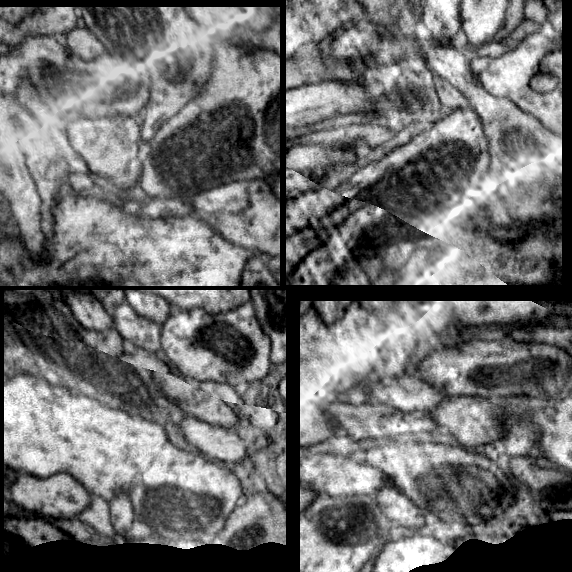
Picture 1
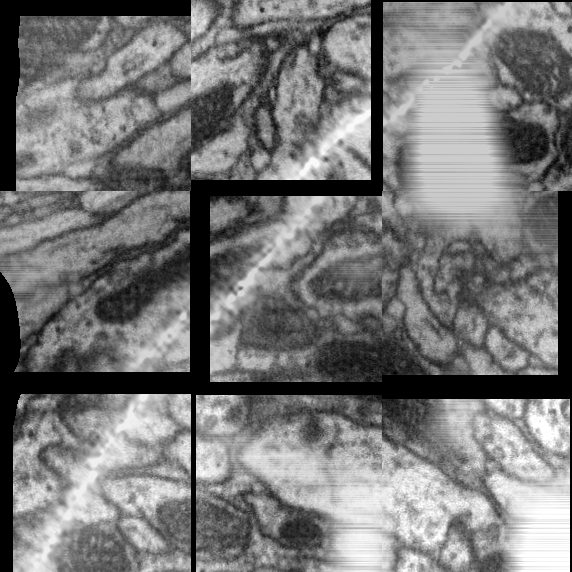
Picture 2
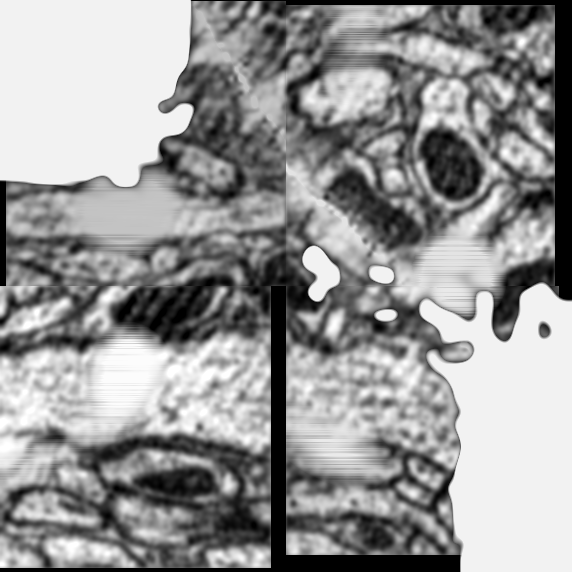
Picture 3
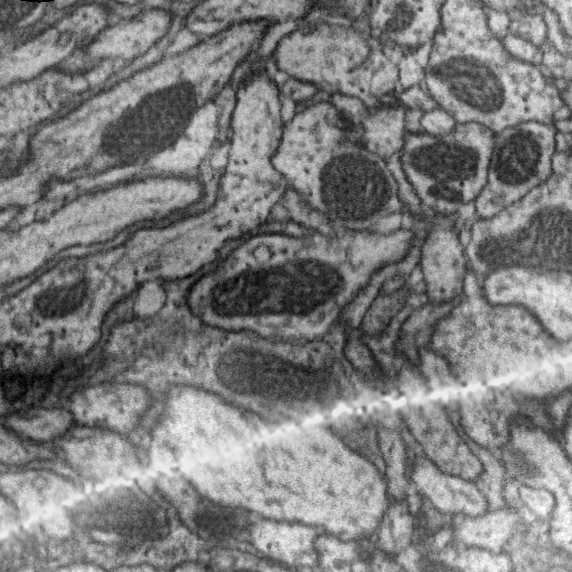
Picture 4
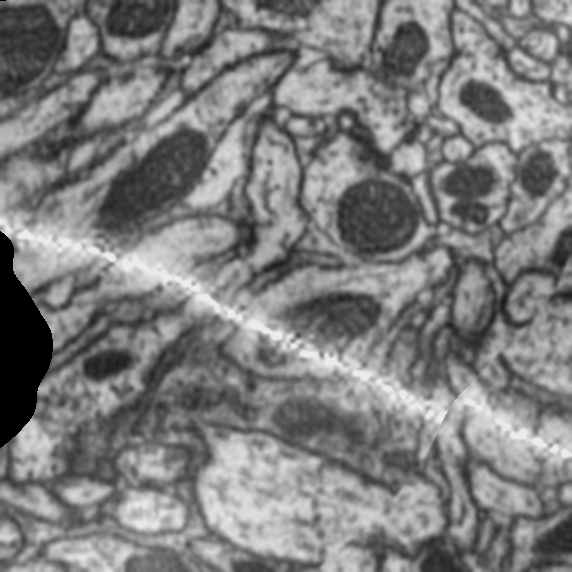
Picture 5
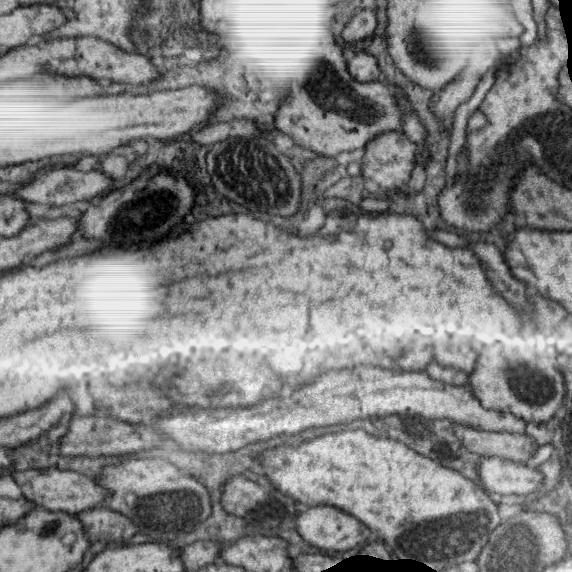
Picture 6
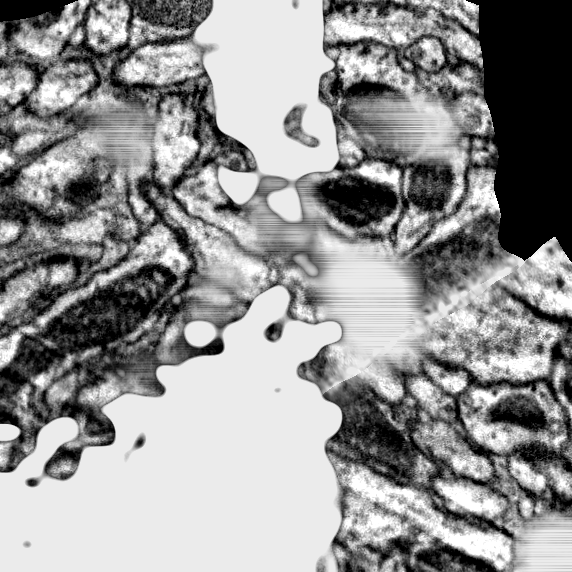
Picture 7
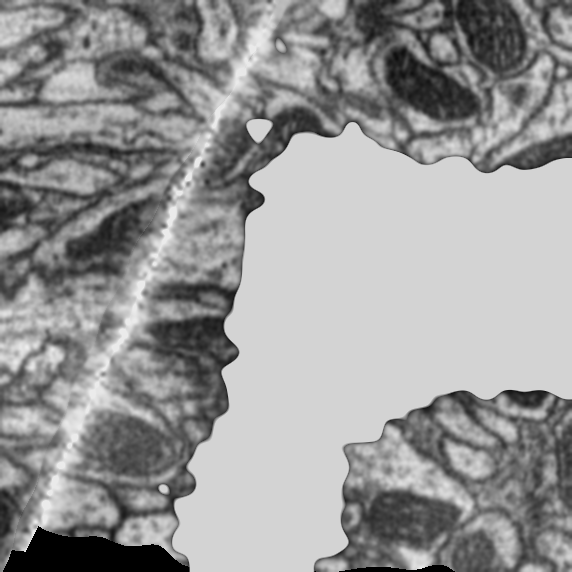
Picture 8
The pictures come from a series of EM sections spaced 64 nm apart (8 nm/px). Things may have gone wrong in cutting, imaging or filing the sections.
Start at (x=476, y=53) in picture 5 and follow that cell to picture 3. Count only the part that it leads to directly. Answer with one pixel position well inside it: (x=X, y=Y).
(x=451, y=162)

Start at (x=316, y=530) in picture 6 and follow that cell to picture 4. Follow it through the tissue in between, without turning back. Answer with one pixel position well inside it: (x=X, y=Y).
(x=288, y=544)

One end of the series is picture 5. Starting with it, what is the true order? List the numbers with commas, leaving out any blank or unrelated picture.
5, 4, 2, 7, 1, 8, 3, 6

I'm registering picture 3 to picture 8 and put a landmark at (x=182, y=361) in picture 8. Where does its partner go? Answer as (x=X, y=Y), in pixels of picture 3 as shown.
(x=153, y=504)

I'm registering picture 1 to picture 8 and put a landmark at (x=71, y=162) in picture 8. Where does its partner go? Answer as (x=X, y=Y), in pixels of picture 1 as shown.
(x=319, y=142)

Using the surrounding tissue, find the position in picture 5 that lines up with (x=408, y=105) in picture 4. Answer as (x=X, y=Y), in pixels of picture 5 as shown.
(x=422, y=130)

